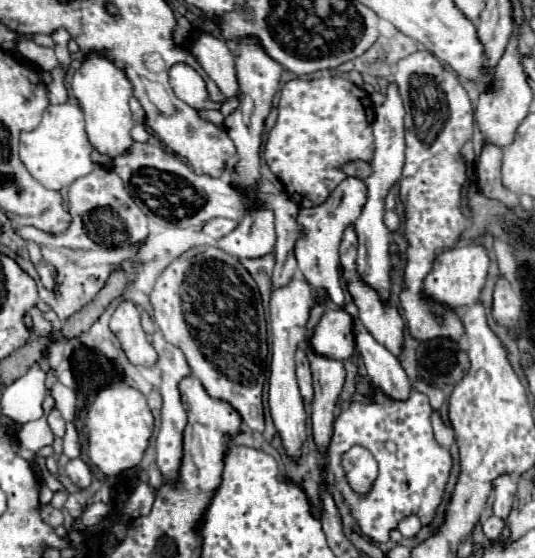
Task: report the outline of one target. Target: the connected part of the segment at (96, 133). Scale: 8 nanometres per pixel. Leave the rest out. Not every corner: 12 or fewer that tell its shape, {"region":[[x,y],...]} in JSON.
{"region":[[104,55],[72,77],[94,151],[110,159],[134,143],[132,83]]}

